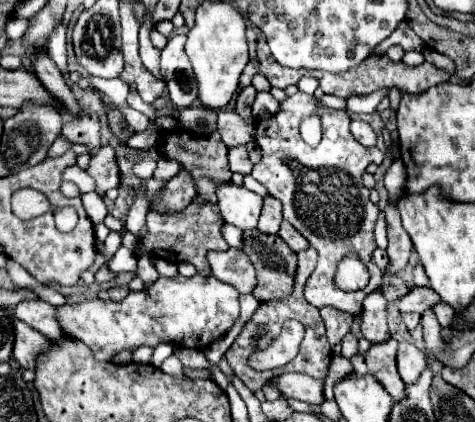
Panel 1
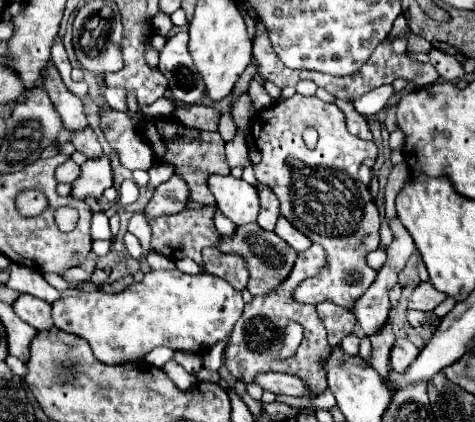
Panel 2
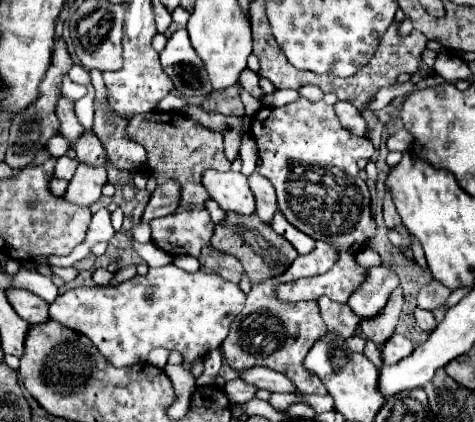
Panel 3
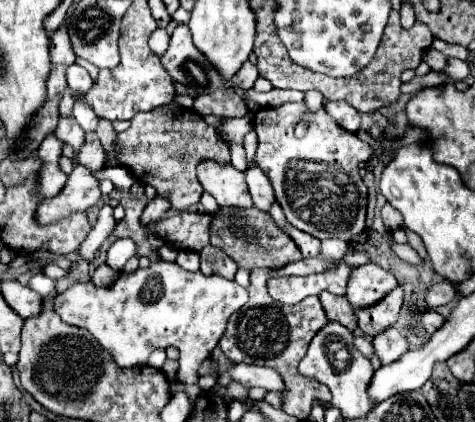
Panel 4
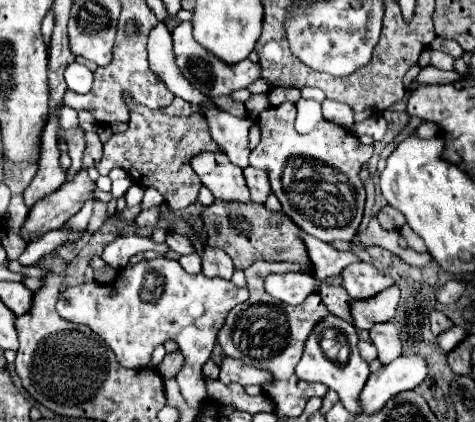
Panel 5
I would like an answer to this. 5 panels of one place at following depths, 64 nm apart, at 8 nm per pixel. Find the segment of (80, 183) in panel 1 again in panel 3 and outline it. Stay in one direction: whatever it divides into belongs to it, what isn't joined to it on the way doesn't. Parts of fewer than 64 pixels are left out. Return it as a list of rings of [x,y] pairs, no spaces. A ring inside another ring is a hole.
[[[62,156],[58,158],[56,162],[56,168],[54,168],[54,174],[58,174],[58,178],[64,178],[64,180],[70,180],[70,176],[74,174],[74,170],[78,168],[78,160],[70,160],[68,156]]]

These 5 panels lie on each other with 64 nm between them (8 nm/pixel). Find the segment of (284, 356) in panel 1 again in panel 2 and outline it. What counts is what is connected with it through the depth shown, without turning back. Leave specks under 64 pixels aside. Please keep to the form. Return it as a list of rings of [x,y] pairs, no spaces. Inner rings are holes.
[[[288,324],[286,328],[286,336],[284,336],[284,348],[282,348],[282,356],[292,356],[292,352],[298,348],[302,340],[302,328],[300,324]]]

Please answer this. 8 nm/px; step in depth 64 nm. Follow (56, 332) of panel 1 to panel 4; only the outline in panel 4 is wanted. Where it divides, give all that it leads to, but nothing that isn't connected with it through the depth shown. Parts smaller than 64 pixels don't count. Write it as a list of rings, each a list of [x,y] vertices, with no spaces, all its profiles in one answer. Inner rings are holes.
[[[2,282],[2,296],[8,306],[22,318],[36,316],[36,312],[42,308],[42,296],[28,286],[22,286],[20,282]]]

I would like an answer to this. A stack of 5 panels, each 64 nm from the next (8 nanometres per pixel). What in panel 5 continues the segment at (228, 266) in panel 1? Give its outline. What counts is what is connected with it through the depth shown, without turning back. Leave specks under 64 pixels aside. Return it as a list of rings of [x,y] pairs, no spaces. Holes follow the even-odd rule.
[[[204,248],[204,256],[202,256],[202,274],[204,276],[220,276],[224,280],[230,280],[234,272],[232,260],[218,248]]]

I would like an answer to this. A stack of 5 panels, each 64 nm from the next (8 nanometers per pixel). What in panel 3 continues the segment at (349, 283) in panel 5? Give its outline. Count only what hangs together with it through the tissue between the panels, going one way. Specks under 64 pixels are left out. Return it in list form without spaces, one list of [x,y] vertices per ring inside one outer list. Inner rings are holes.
[[[386,266],[368,268],[364,282],[356,288],[356,292],[352,292],[348,306],[360,318],[376,316],[376,312],[380,312],[380,308],[384,308],[392,290],[398,286],[400,286],[400,282],[398,282],[398,276],[394,270],[390,270]]]

